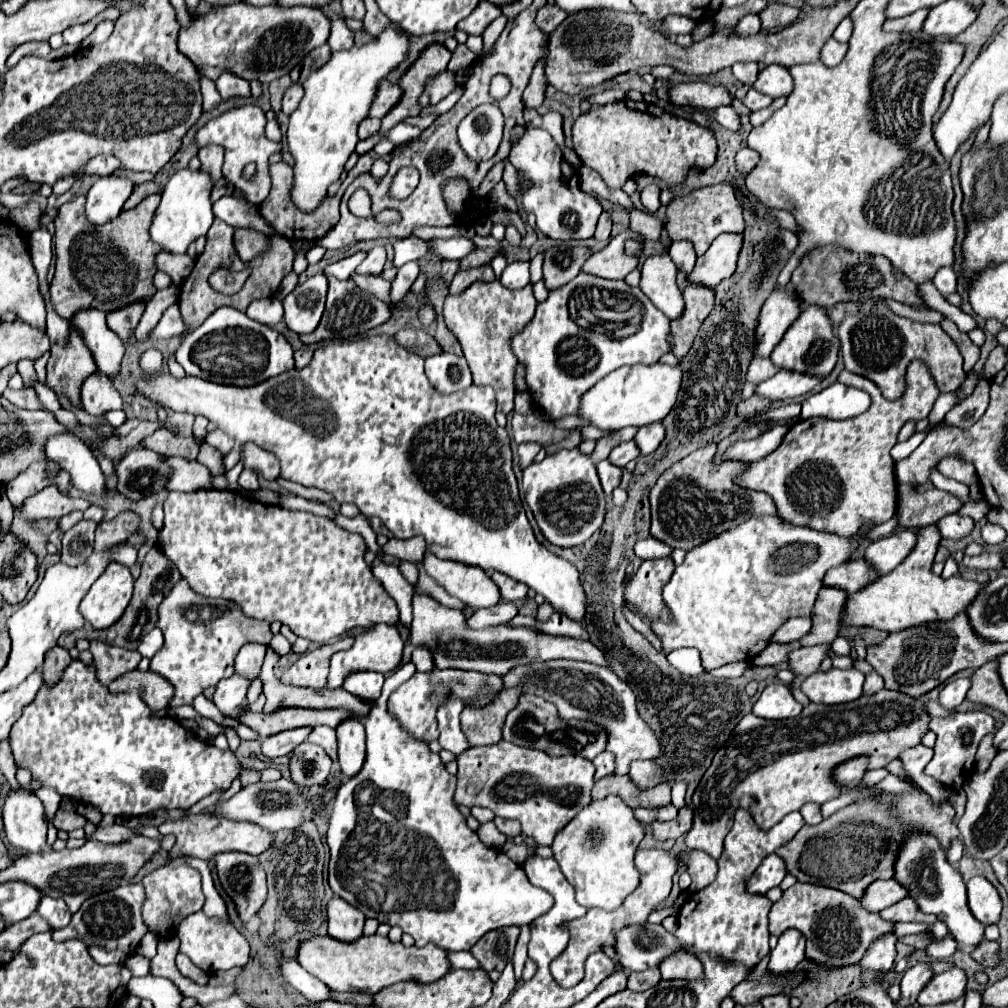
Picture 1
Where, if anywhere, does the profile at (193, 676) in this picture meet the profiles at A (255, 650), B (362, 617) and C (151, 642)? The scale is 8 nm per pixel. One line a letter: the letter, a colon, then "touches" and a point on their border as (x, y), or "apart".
A: touches (242, 647)
B: touches (224, 598)
C: touches (163, 641)

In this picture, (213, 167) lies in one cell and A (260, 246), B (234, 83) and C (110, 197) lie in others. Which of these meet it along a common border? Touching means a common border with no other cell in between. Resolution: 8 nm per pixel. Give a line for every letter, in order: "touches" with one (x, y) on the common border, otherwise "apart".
A: apart
B: apart
C: apart

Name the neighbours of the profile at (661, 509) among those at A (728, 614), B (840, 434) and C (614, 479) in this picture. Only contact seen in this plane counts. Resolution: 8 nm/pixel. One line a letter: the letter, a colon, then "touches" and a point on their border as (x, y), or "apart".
A: touches (731, 528)
B: touches (755, 490)
C: apart

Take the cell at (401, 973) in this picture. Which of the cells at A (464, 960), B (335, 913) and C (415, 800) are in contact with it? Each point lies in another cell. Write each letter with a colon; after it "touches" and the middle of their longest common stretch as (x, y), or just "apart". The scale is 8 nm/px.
A: touches (447, 960)
B: touches (343, 941)
C: touches (431, 943)

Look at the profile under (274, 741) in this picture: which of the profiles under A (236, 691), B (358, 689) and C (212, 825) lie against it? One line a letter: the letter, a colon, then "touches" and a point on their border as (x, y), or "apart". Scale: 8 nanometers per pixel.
A: apart
B: apart
C: apart

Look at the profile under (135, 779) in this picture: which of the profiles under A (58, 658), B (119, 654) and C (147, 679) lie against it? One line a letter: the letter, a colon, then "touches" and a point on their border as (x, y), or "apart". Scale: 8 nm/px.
A: touches (59, 676)
B: touches (96, 675)
C: touches (134, 690)

